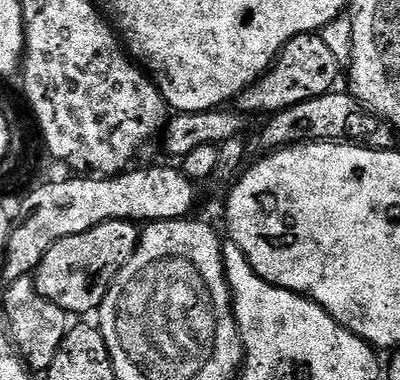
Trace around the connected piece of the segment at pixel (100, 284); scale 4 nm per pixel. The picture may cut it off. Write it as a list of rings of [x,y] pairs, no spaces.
[[[113,220],[97,224],[89,232],[65,236],[45,252],[41,264],[33,271],[35,286],[53,304],[67,311],[68,315],[87,314],[102,306],[113,280],[133,256],[139,243],[140,227],[133,222]]]

